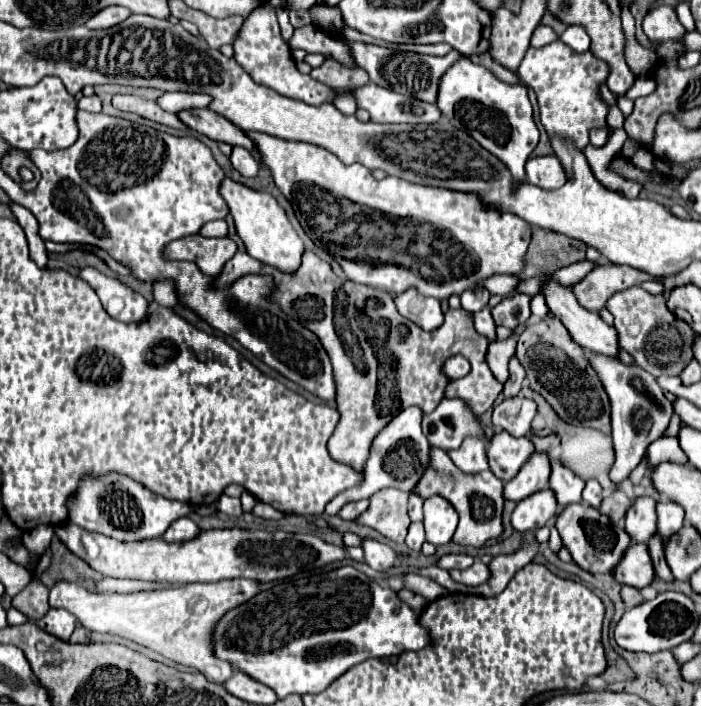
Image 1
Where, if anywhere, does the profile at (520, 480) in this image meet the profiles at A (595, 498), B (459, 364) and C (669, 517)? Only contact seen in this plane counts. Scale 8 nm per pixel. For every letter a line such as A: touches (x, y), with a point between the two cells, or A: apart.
A: apart
B: apart
C: apart

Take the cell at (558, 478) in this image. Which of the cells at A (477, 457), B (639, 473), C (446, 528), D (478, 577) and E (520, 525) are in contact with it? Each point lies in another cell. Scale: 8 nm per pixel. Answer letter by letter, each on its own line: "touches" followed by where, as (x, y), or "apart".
A: apart
B: apart
C: apart
D: apart
E: touches (555, 496)

